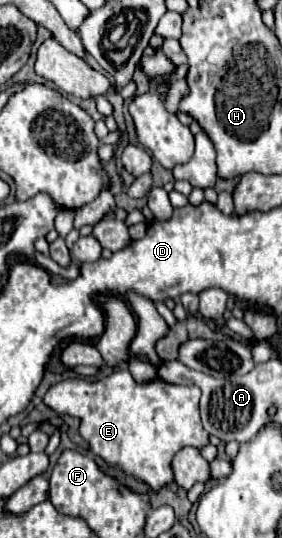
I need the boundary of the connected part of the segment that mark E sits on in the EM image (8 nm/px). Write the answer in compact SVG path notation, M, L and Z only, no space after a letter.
M115 370L111 376L101 378L97 382L89 382L83 378L61 380L47 390L43 402L57 414L69 414L73 418L79 418L81 438L89 442L89 450L95 456L99 456L107 466L123 470L125 474L147 484L153 492L159 492L161 488L173 482L171 462L181 448L185 446L203 448L205 444L209 444L209 434L203 430L199 418L199 398L201 398L201 390L197 386L169 384L161 378L139 384L133 380L129 370Z

